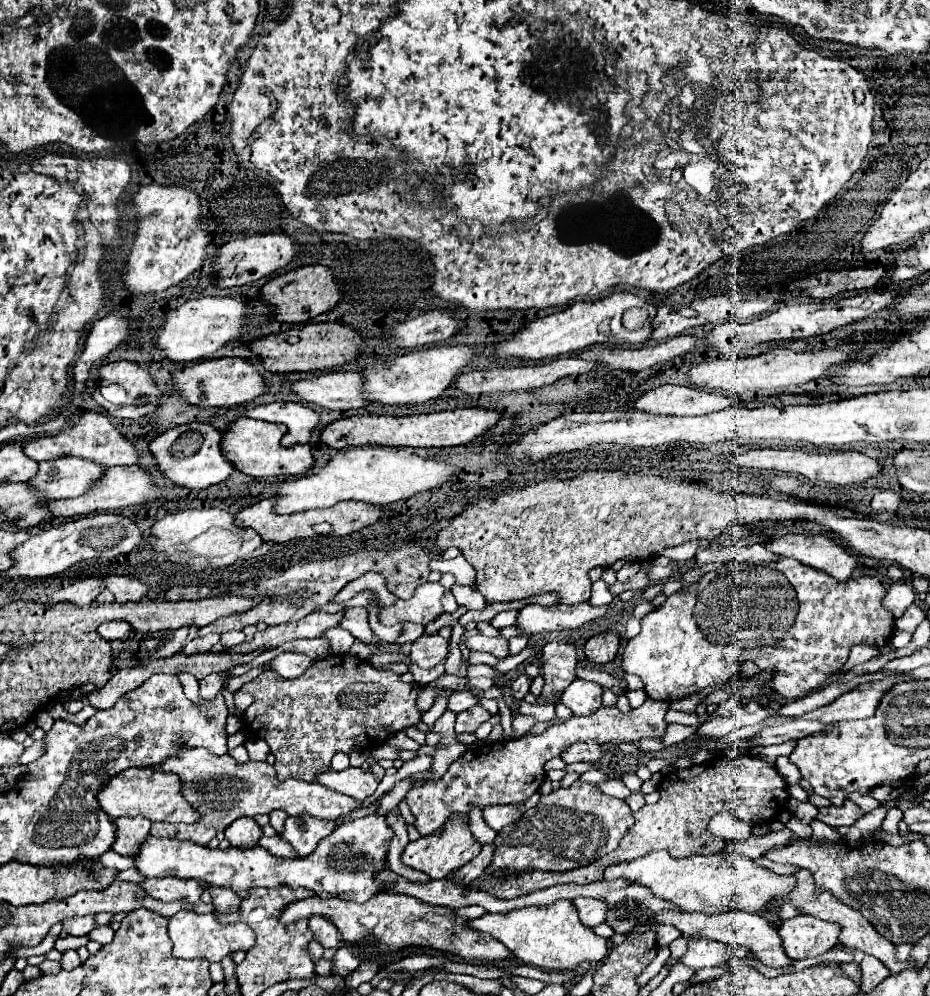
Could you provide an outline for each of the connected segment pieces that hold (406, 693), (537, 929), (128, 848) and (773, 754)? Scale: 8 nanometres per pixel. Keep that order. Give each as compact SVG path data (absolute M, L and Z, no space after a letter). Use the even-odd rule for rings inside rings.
M330 654L320 662L314 662L304 676L296 680L280 678L274 670L260 674L256 680L244 684L240 692L254 696L254 702L246 708L242 724L246 734L264 740L270 752L276 756L274 770L280 782L288 778L298 778L304 782L316 782L316 774L330 768L330 760L336 752L350 754L354 750L374 750L382 746L394 734L418 724L418 696L424 688L418 682L402 682L400 674L392 670L376 670L368 662L360 662L350 654Z
M558 900L552 906L520 908L502 914L490 914L470 920L470 928L488 932L500 940L514 958L522 964L538 966L542 970L578 970L582 962L600 964L608 954L608 940L594 934L592 928L584 926L578 918L578 910L570 900Z
M142 816L116 818L112 824L116 826L116 842L112 844L112 850L122 856L134 856L138 852L138 846L148 838L152 826L152 822Z
M788 741L781 745L752 747L749 749L749 754L752 754L752 756L761 755L761 758L770 762L770 764L773 762L775 764L777 756L789 756L796 743L796 741Z

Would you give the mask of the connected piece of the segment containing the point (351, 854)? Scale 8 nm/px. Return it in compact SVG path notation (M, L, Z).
M368 814L354 822L338 826L330 836L322 838L318 848L304 858L276 858L268 854L262 846L252 848L234 848L228 850L208 848L194 842L170 840L150 836L144 846L140 846L140 854L136 854L134 864L136 870L146 878L194 878L210 886L226 886L234 892L250 890L256 886L274 888L274 886L292 886L292 888L308 888L322 898L344 898L352 902L366 902L372 894L384 892L384 882L376 882L376 870L388 864L388 842L392 840L392 830L386 824L384 816Z

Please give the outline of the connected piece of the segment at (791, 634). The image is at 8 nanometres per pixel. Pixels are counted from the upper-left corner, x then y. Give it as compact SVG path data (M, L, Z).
M792 558L780 560L780 570L774 570L768 564L764 564L764 566L762 564L760 566L742 566L740 570L726 570L726 566L724 566L724 568L718 568L716 572L706 572L696 584L692 584L692 586L688 586L688 588L672 594L672 596L668 596L666 602L660 608L652 610L650 614L646 614L642 618L642 630L640 630L640 634L636 638L632 638L632 640L626 642L626 648L624 648L624 654L622 654L622 670L626 674L640 676L642 682L644 682L644 690L646 690L646 694L652 700L674 702L674 700L686 698L690 694L698 694L698 692L702 692L708 686L726 684L732 678L738 678L742 664L750 660L762 672L772 670L772 674L766 680L766 684L774 692L778 692L786 700L796 700L796 698L806 696L810 690L820 688L834 672L838 672L844 666L844 662L848 660L848 652L850 652L852 646L864 644L864 646L872 646L872 648L882 648L882 646L888 646L890 644L890 638L892 638L892 632L894 632L894 614L888 608L884 608L884 604L882 604L882 598L884 596L886 596L886 586L876 576L858 576L858 578L848 578L848 580L840 582L840 580L828 576L826 572L816 570L816 568L810 568L810 566L804 566L804 564L800 564L798 560L792 560Z

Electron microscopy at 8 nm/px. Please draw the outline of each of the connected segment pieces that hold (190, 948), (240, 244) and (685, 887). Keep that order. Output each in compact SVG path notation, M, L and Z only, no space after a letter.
M182 910L176 912L174 916L168 918L168 934L174 944L172 956L178 958L202 958L208 962L220 962L224 956L236 952L236 950L248 950L254 946L254 934L250 926L244 926L242 922L238 924L218 924L214 914L196 914L192 910Z
M274 232L254 234L254 236L248 236L248 238L232 240L218 250L218 260L216 260L216 266L214 266L216 284L220 288L230 288L230 286L242 286L242 284L256 282L264 276L270 276L270 274L282 270L298 254L300 254L300 244L284 232L282 234L274 234Z
M652 852L632 862L612 864L604 872L604 880L618 878L650 888L652 894L664 898L666 902L672 902L678 910L704 914L722 914L728 910L762 912L770 900L786 896L796 884L794 876L778 876L766 868L756 866L750 858L742 856L740 852L688 856L680 860L668 856L668 852Z

